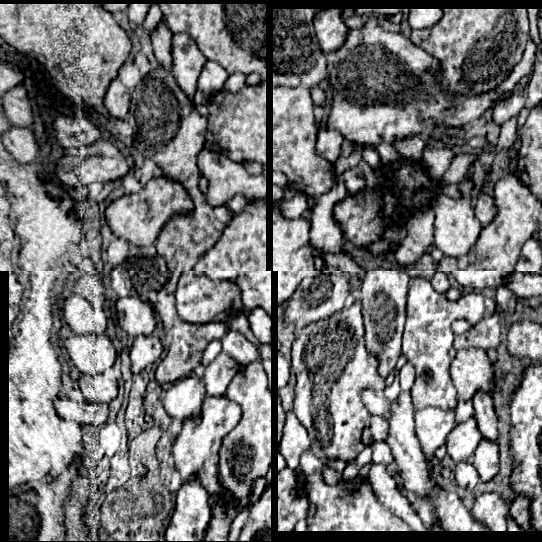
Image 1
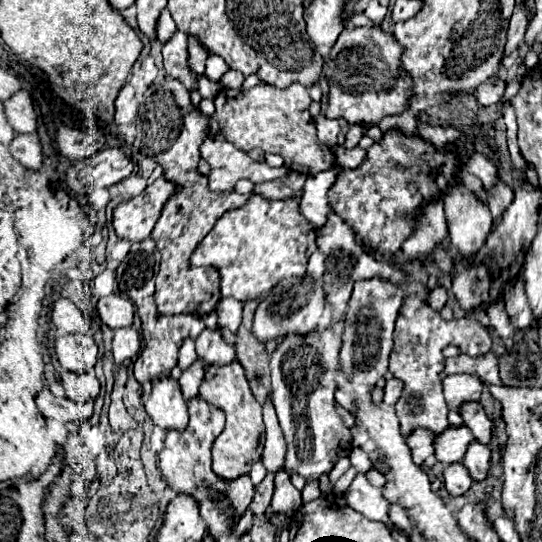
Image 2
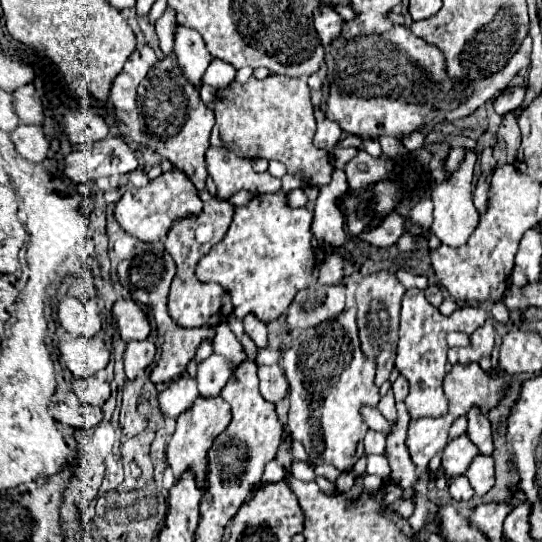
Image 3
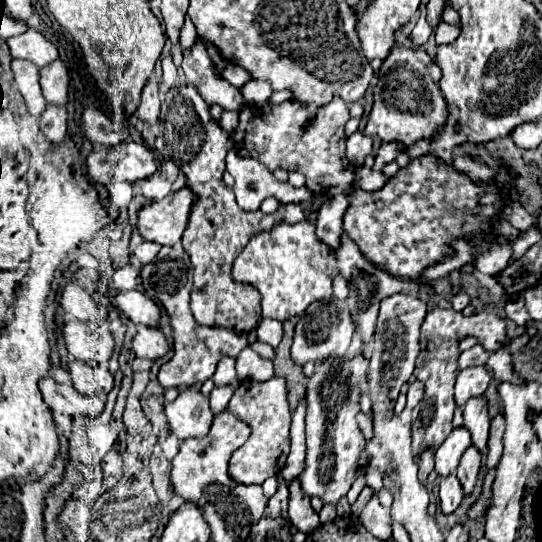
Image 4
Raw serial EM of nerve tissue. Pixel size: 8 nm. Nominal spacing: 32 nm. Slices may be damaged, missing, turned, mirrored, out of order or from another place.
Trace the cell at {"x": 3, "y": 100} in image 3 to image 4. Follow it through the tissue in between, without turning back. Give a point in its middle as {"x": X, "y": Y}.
{"x": 26, "y": 74}

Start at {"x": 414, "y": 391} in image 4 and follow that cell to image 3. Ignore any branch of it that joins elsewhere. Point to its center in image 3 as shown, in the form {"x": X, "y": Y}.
{"x": 400, "y": 390}

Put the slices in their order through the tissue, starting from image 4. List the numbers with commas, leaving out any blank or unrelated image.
4, 2, 1, 3

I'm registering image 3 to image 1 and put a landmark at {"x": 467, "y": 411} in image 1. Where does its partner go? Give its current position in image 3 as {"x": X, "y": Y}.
{"x": 460, "y": 422}

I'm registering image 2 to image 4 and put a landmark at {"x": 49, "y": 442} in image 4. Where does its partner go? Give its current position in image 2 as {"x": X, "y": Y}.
{"x": 43, "y": 445}

